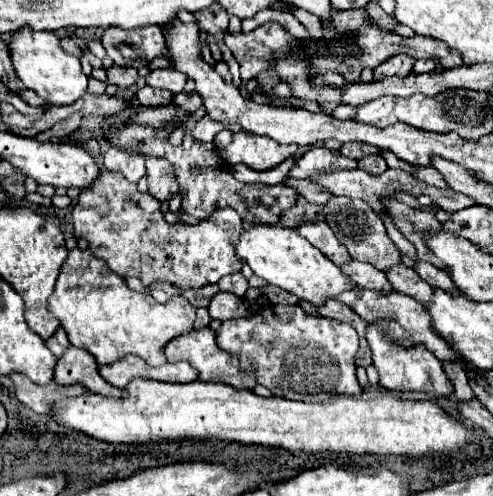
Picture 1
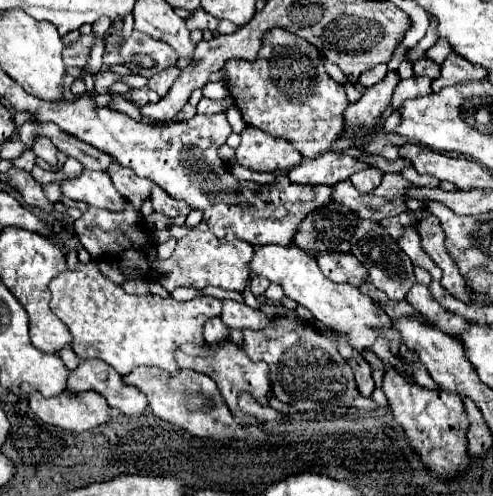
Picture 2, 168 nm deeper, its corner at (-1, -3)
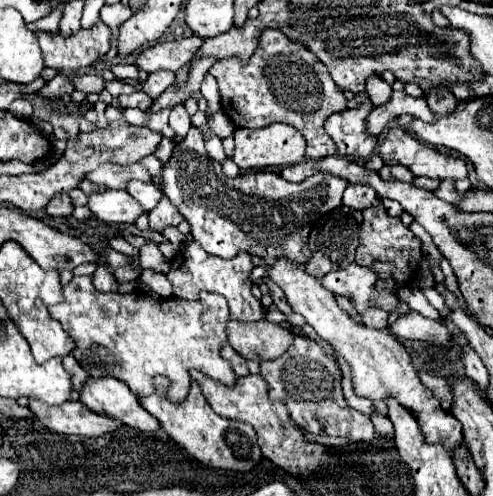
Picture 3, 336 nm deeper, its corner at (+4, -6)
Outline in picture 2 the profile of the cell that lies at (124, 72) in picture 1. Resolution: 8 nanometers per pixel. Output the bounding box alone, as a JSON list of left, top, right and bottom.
[95,70,121,94]

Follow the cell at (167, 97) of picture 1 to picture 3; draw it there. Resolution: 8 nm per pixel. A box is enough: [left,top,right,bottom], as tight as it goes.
[118,89,152,111]

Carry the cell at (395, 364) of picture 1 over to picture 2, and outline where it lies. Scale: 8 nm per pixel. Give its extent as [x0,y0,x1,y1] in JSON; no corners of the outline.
[383,366,467,476]

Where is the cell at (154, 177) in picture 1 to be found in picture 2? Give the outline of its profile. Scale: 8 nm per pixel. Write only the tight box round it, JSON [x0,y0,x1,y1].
[151,188,189,216]

